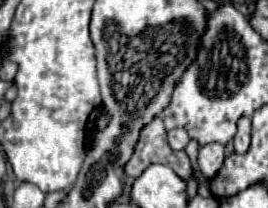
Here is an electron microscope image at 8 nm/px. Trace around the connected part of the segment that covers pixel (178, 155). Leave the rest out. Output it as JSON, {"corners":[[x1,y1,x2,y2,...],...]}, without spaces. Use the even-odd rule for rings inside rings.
{"corners":[[155,118,151,124,147,124,147,128,143,128,135,154,125,166,125,174,131,178,139,178,151,164,167,164,183,180,187,180,191,174,187,154,169,148,167,130,161,118]]}

